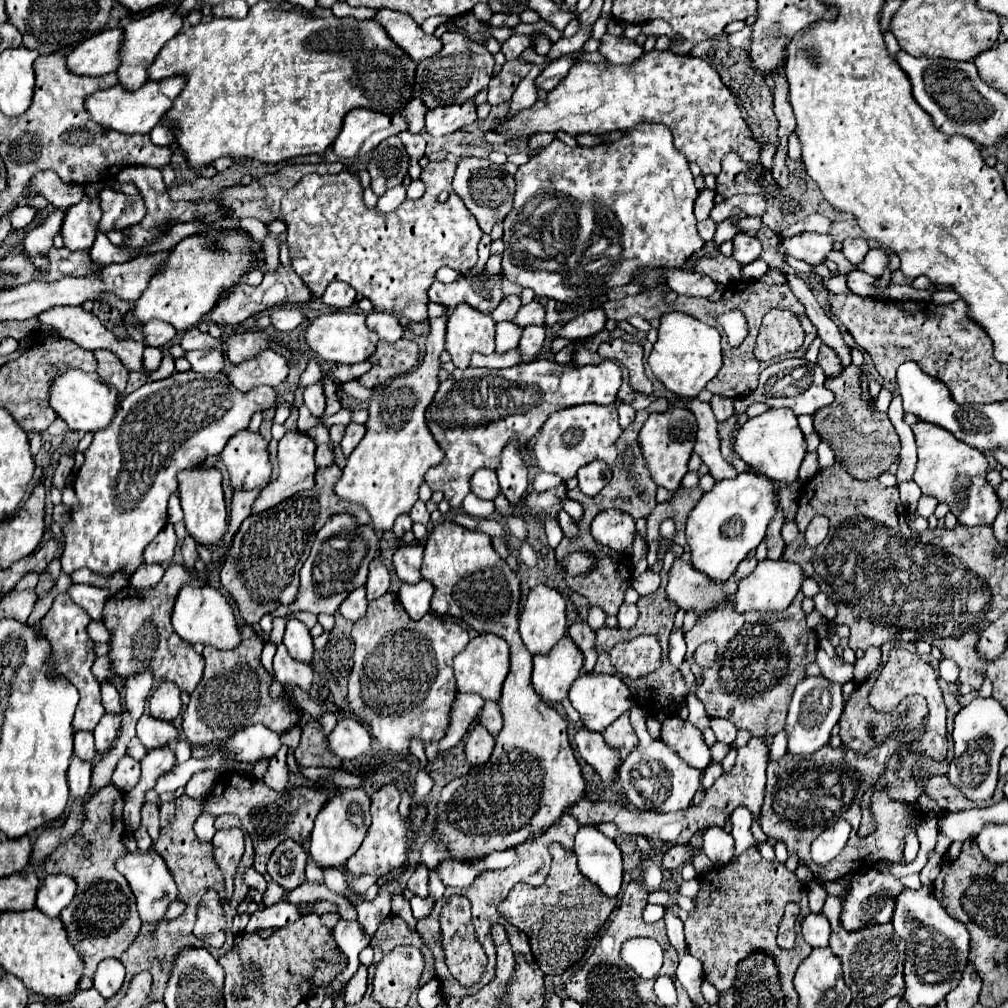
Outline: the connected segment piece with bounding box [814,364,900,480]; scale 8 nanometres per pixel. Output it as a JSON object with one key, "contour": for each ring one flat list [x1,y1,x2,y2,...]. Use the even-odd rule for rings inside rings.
{"contour":[[854,364,850,368,844,368,840,376,828,378,826,388,830,388,834,392,836,402,832,402,830,406,826,406,814,414,816,432,820,434,822,440,826,440,830,444,836,460,856,480,878,478,898,460,900,440,898,440,894,426,890,424,890,420,884,412,878,412,874,408,874,402,870,402,870,406,868,406,866,402,860,400,860,374]]}

